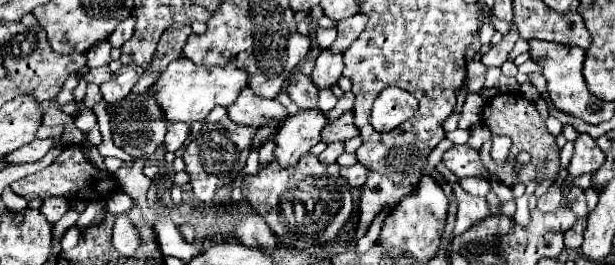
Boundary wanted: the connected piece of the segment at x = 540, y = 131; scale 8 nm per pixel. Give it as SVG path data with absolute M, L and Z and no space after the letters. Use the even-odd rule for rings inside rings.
M514 93L514 95L498 95L494 99L490 99L484 107L482 107L482 121L484 125L492 131L492 135L508 135L512 139L512 151L510 151L510 159L504 164L504 167L496 167L492 157L490 157L490 149L492 149L492 141L486 141L480 149L480 159L484 163L484 167L488 169L490 177L498 177L500 183L504 185L516 185L516 183L528 183L530 179L556 179L558 171L560 171L560 149L556 145L554 135L546 129L544 119L540 117L540 113L536 111L534 103L524 99L522 93ZM526 151L530 154L531 160L525 164L520 173L514 173L514 163L516 163L516 155Z

